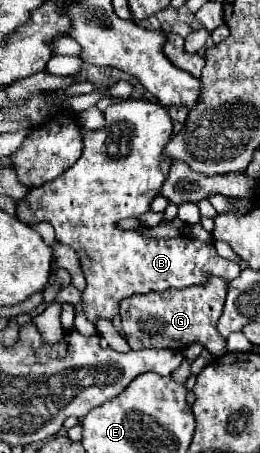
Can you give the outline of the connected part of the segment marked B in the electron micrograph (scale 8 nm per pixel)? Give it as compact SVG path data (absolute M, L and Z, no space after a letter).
M122 101L118 105L110 105L104 111L106 127L102 131L88 131L80 127L80 135L84 139L84 151L80 159L64 171L64 175L54 181L44 183L38 189L30 189L22 201L16 203L18 219L28 225L36 225L48 221L56 229L56 241L72 247L78 253L82 273L86 277L86 289L82 291L82 309L90 323L100 319L112 321L118 315L118 305L124 297L132 297L136 293L144 295L150 291L164 291L170 287L182 289L190 285L204 285L210 277L220 277L224 281L232 281L240 275L240 265L234 261L222 259L214 245L208 241L196 241L190 237L176 239L160 239L160 237L144 237L140 231L126 231L118 227L118 221L128 217L140 217L150 211L152 199L160 193L160 185L168 177L170 161L162 155L164 145L172 137L172 121L166 107L150 101Z

